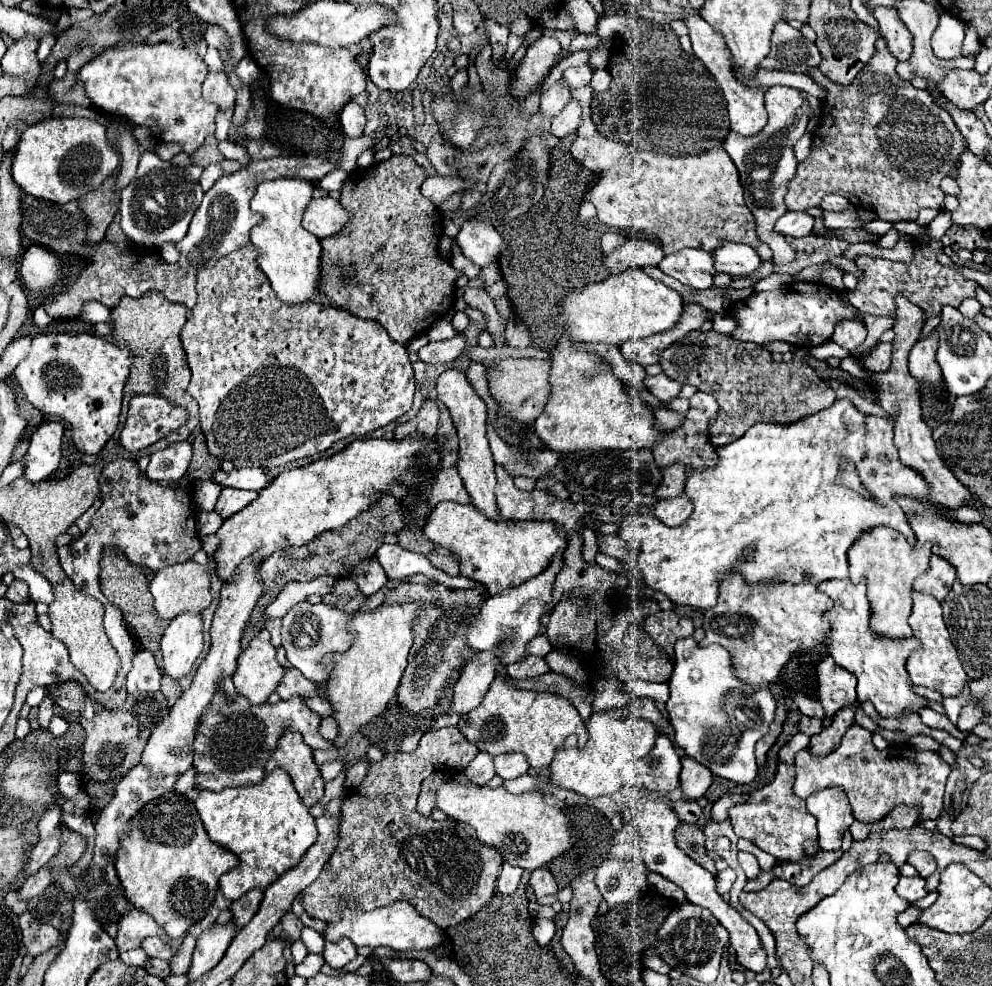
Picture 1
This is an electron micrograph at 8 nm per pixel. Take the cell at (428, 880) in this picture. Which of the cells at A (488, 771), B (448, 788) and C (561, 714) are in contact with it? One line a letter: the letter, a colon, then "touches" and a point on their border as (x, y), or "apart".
A: touches (472, 760)
B: touches (488, 845)
C: touches (468, 739)

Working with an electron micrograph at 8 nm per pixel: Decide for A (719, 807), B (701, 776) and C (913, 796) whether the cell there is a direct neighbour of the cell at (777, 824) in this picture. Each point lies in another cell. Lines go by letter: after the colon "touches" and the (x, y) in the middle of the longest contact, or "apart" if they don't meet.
A: touches (735, 805)
B: apart
C: touches (794, 776)

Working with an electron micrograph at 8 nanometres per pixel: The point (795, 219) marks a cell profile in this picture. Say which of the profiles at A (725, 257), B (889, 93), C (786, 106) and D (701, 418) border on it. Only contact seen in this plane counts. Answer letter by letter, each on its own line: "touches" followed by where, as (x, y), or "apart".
A: apart
B: touches (796, 210)
C: touches (774, 224)
D: apart

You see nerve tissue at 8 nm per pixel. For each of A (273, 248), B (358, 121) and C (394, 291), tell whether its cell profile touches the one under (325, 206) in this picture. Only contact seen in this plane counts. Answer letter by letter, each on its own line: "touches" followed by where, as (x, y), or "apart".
A: touches (302, 224)
B: apart
C: touches (345, 225)

